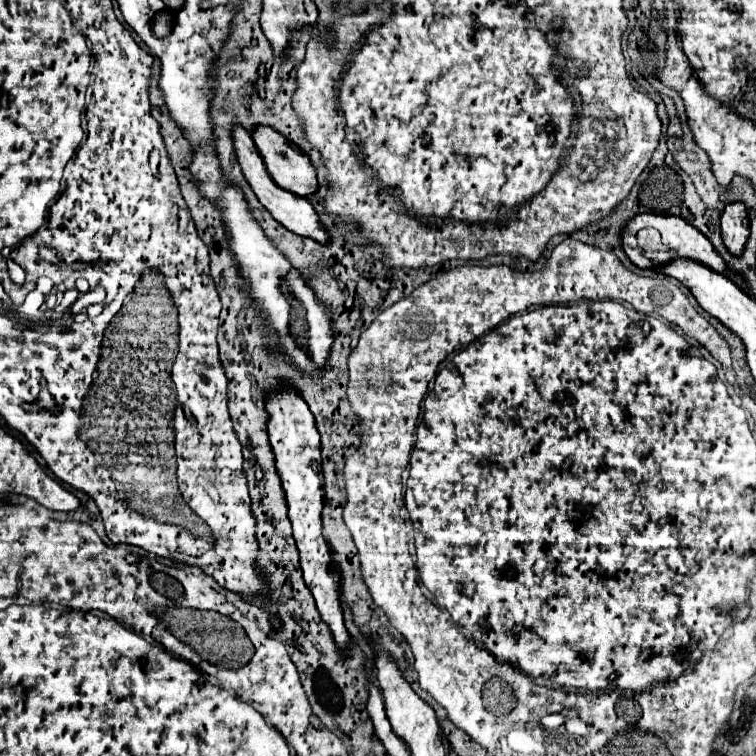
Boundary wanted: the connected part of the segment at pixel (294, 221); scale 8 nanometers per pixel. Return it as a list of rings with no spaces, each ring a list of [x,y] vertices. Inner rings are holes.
[[[235,123],[233,125],[233,131],[231,131],[231,139],[233,139],[233,147],[235,147],[235,155],[237,155],[237,161],[241,165],[241,171],[249,183],[249,187],[253,189],[253,193],[257,195],[257,199],[261,201],[261,205],[283,225],[287,227],[289,231],[297,233],[297,235],[303,235],[303,237],[311,237],[319,243],[327,243],[327,233],[321,229],[321,223],[319,223],[319,217],[315,213],[315,209],[311,207],[309,199],[305,197],[297,197],[285,189],[281,189],[279,185],[273,183],[273,179],[267,175],[267,169],[265,169],[265,163],[249,135],[249,131],[245,131],[245,127],[241,123]]]

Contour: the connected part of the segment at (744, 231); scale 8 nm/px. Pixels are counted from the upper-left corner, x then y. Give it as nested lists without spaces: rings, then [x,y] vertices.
[[[743,201],[729,203],[721,213],[721,235],[733,255],[741,255],[749,235],[749,213]]]

